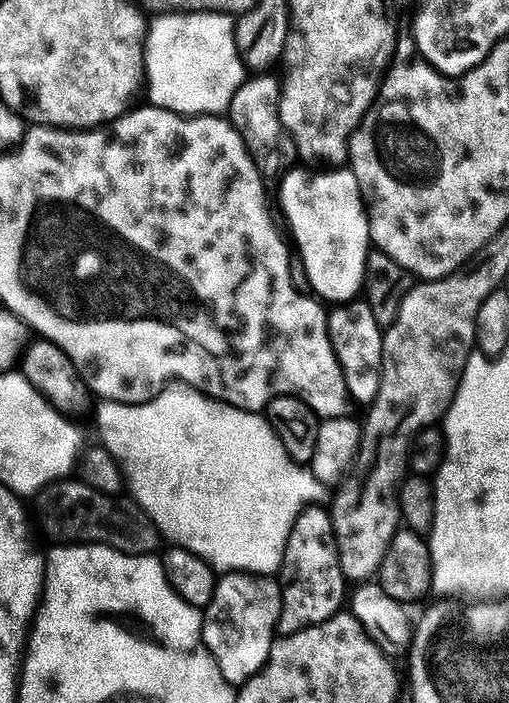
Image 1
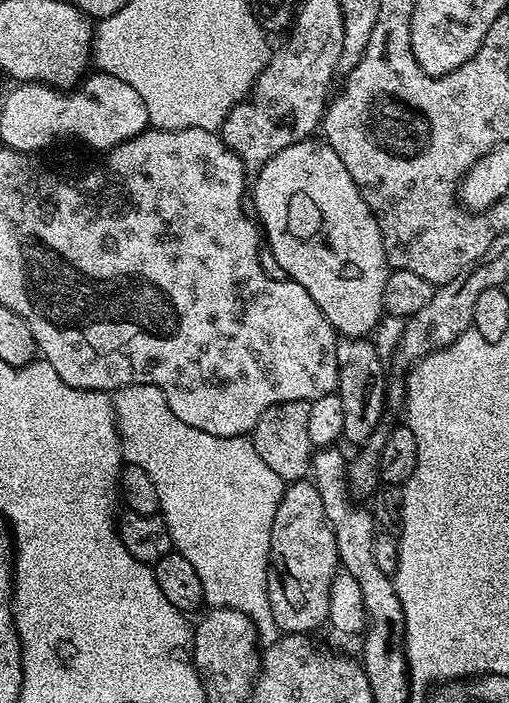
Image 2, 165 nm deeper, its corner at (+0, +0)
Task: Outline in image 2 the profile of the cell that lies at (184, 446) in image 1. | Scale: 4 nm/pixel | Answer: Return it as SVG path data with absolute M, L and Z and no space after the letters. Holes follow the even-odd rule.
M134 382L130 386L117 387L111 393L111 398L112 409L116 415L116 428L120 432L123 459L127 463L142 466L142 470L146 470L146 474L150 474L154 487L158 489L159 515L163 516L166 526L170 530L173 549L180 552L182 558L186 558L186 562L190 562L190 566L194 566L194 570L198 573L198 579L202 581L202 594L204 595L205 605L208 608L233 608L242 614L246 614L254 622L259 643L264 646L273 644L281 635L281 631L280 627L274 622L272 596L270 595L272 527L274 526L274 514L280 505L280 499L284 496L285 481L280 480L278 474L274 474L274 470L270 470L270 466L266 466L266 462L262 462L262 458L258 458L258 450L254 450L251 439L242 436L222 438L214 434L206 434L202 430L194 430L194 426L186 426L186 422L182 422L182 418L178 418L174 414L174 410L170 410L170 406L158 386Z

